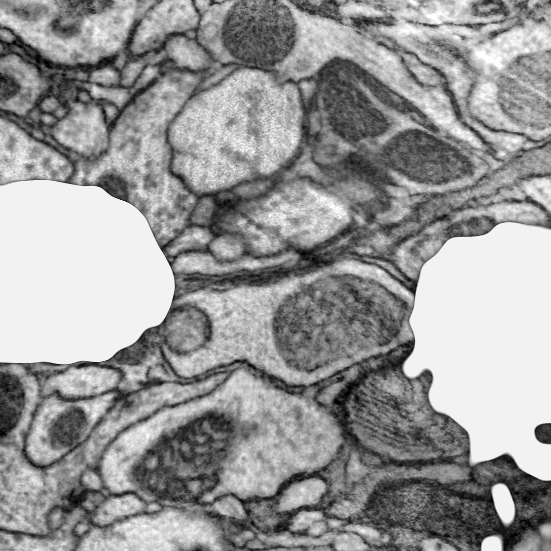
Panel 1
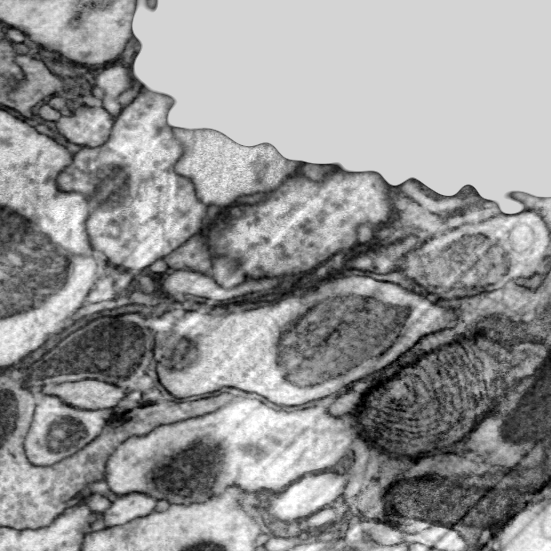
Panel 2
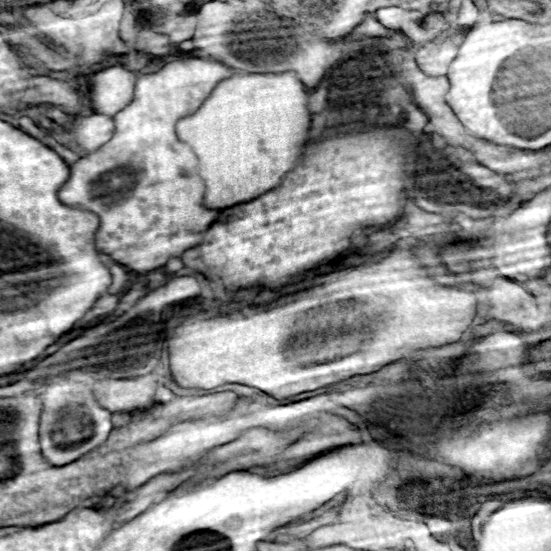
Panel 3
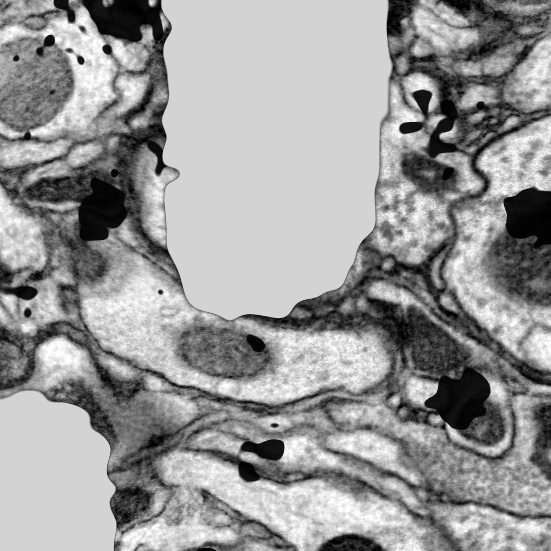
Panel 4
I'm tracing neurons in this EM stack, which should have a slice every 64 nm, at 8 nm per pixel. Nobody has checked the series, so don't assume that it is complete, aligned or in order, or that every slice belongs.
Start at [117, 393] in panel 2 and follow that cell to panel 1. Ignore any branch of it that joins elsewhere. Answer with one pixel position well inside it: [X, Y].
[76, 383]

